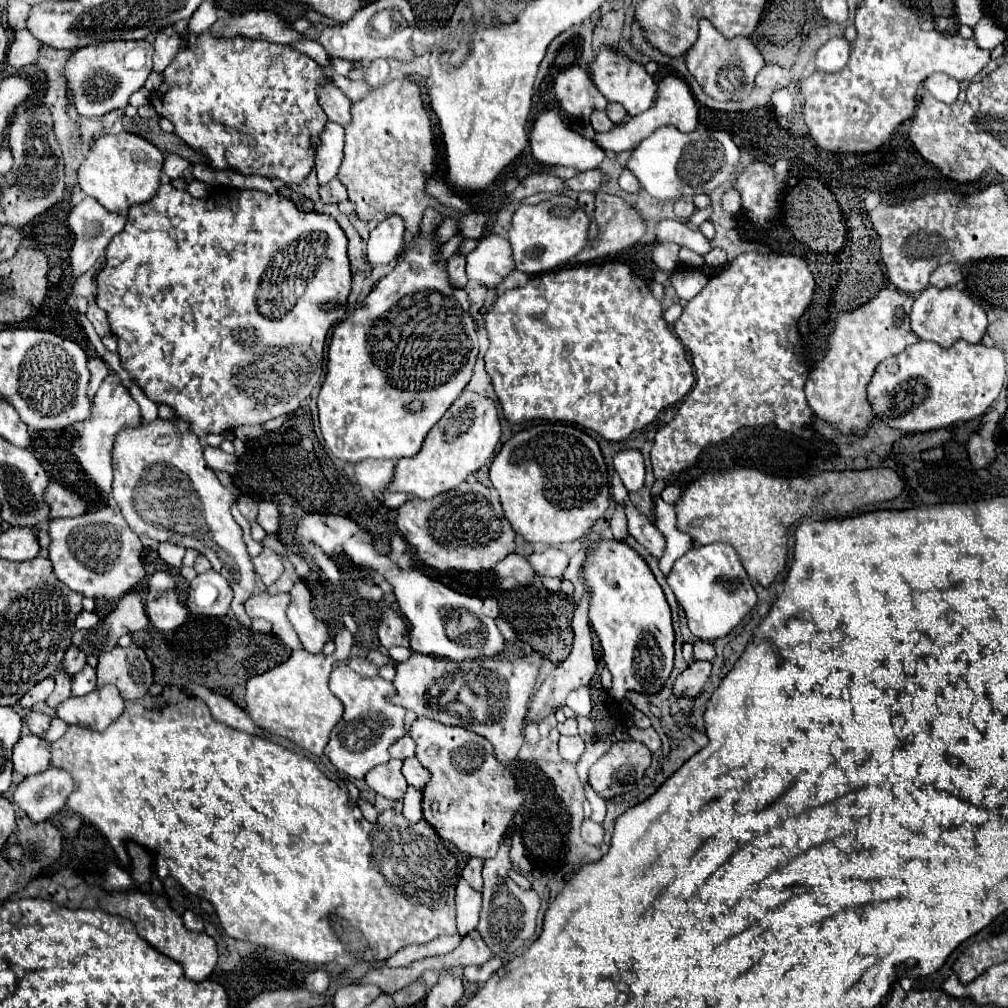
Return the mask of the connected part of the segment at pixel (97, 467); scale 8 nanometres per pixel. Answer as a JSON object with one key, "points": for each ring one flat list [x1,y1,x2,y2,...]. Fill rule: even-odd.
{"points":[[108,373,106,379,102,381,98,393,94,395,94,407,92,407,92,419,84,421,80,435,76,439,76,443,72,445,72,453,80,465,80,469,84,469,86,477,106,495,111,493,112,489,112,443,114,437,120,429,124,427,132,427,140,423,140,407,138,403,130,397,128,389,122,385,118,373]]}

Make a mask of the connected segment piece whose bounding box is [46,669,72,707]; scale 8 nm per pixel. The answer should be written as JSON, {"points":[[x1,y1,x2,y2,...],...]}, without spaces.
{"points":[[58,669,56,675,54,675,54,679,56,679,56,689,54,689,54,693,46,699,46,703,48,703,50,707,56,707,56,705,60,705,60,701,64,701,66,697,70,697,70,681,72,681,72,677,70,677,68,673,64,673,62,669]]}

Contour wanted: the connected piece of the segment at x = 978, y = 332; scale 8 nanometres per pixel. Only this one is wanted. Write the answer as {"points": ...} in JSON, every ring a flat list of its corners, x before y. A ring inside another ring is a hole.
{"points":[[928,287,920,293,920,297,914,301,912,307,912,329,922,341,936,341,940,347,948,349,958,339,964,339,968,343,980,343,982,335,986,333,988,319,980,305,976,305,968,295,958,291,956,287]]}

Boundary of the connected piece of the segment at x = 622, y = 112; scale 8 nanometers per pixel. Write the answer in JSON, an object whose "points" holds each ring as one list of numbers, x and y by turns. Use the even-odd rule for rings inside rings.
{"points":[[608,103,608,109,606,109,606,115,616,123,616,125,620,125,620,123,624,123,626,121,626,117,628,117,628,113,626,113,626,109,622,107,622,105,616,105,616,103]]}

